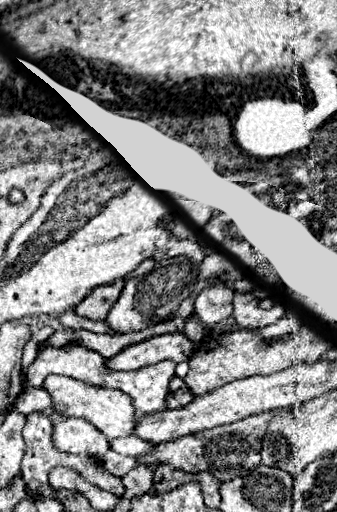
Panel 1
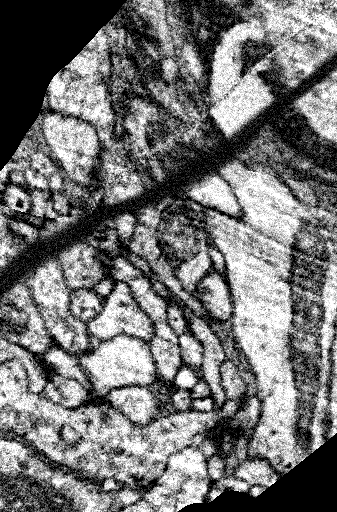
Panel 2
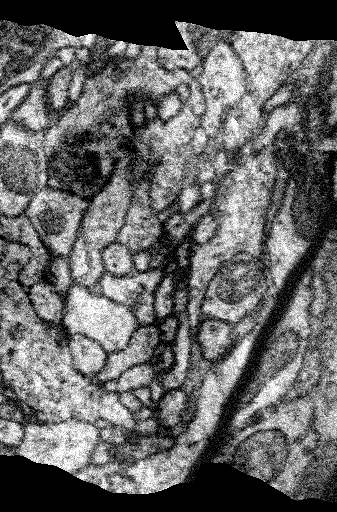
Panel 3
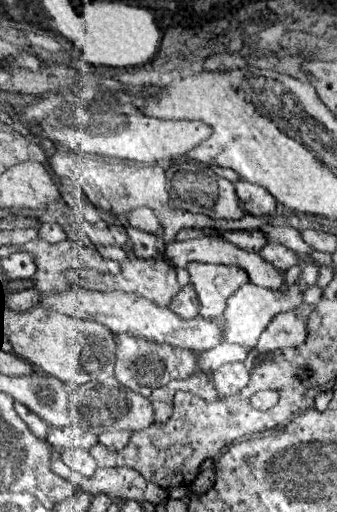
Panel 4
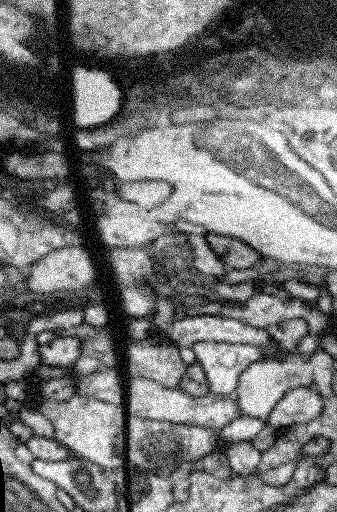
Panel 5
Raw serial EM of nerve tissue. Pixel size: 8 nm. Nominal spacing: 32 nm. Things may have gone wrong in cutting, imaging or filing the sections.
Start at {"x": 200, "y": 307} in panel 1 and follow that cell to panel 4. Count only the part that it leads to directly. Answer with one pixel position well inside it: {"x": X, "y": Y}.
{"x": 143, "y": 219}

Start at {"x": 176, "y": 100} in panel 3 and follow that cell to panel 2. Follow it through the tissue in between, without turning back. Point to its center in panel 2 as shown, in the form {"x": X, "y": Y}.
{"x": 17, "y": 202}

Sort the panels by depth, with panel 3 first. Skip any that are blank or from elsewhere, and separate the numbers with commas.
3, 2, 4, 5, 1

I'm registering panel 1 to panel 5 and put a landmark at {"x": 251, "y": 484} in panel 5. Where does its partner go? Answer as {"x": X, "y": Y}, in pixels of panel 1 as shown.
{"x": 135, "y": 504}

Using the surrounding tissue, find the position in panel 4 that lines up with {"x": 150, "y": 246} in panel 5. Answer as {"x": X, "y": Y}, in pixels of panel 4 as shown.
{"x": 164, "y": 163}

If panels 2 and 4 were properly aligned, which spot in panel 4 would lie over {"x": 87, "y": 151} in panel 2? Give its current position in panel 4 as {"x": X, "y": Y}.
{"x": 39, "y": 181}

